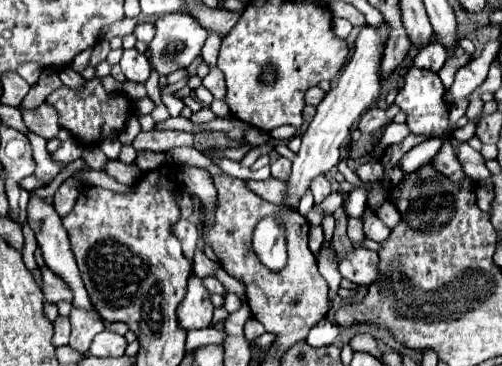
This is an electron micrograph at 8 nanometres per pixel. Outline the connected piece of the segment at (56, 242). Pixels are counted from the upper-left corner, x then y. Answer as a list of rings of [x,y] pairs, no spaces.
[[[31,196],[31,198],[29,198],[27,212],[29,212],[29,226],[31,226],[31,230],[33,230],[35,236],[37,236],[39,248],[43,250],[45,264],[47,264],[51,270],[55,270],[55,274],[59,274],[59,276],[71,286],[71,290],[73,290],[73,294],[75,294],[73,306],[83,306],[85,310],[93,308],[93,306],[91,306],[91,300],[87,298],[87,290],[85,290],[85,286],[83,286],[83,282],[81,282],[81,278],[79,278],[79,270],[77,270],[75,258],[73,258],[73,254],[71,254],[71,244],[69,244],[69,238],[67,238],[67,230],[63,228],[61,218],[59,218],[59,214],[55,212],[53,204],[49,204],[45,198]]]

